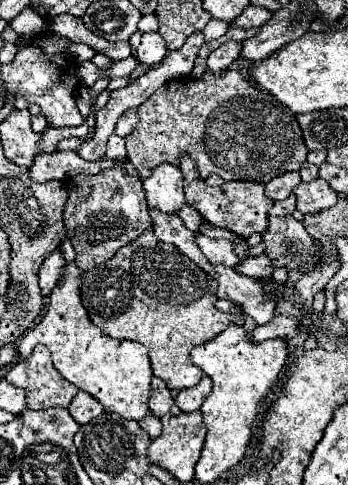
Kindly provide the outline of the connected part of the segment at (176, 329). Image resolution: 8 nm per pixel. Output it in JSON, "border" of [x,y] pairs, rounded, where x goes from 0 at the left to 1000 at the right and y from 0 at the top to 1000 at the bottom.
{"border":[[[434,474],[417,478],[417,487],[394,491],[382,503],[353,507],[319,536],[302,544],[239,561],[239,586],[233,586],[233,619],[239,631],[256,643],[256,656],[273,672],[284,672],[302,689],[342,701],[388,701],[428,718],[434,734],[434,759],[451,779],[463,779],[486,804],[526,804],[560,796],[583,767],[572,767],[566,755],[555,755],[543,726],[612,701],[629,693],[664,664],[681,664],[675,652],[641,647],[618,635],[624,623],[624,581],[612,569],[601,569],[589,557],[578,557],[555,536],[543,536],[532,524],[509,520],[497,503],[474,503],[440,487]]]}

